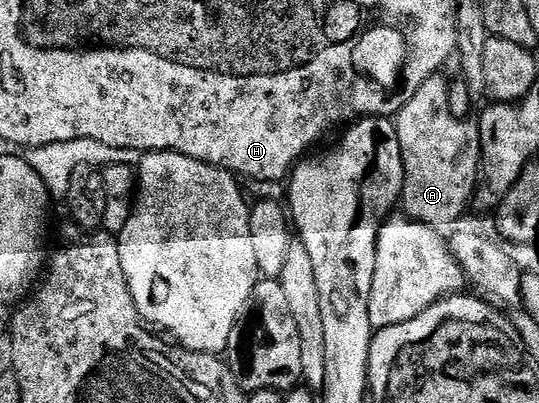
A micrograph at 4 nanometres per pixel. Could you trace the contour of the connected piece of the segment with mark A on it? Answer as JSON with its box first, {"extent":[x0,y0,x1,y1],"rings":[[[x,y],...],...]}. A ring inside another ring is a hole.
{"extent":[394,104,481,226],"rings":[[[406,104],[394,117],[395,129],[397,130],[397,138],[401,142],[401,154],[403,155],[403,194],[401,197],[401,208],[410,219],[420,220],[422,224],[432,226],[444,226],[443,224],[451,224],[454,220],[459,220],[463,216],[463,211],[469,208],[473,197],[477,191],[477,185],[481,180],[481,157],[479,154],[479,130],[478,127],[471,125],[468,121],[454,122],[445,115],[437,115],[436,117],[427,116],[428,112],[423,111],[420,104]]]}

